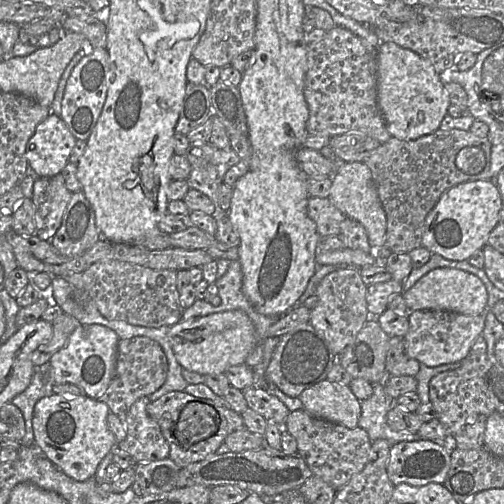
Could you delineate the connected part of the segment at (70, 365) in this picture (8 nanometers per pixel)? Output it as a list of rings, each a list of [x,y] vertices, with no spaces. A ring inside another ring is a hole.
[[[79,325],[66,345],[48,361],[52,386],[74,384],[82,388],[87,397],[99,399],[114,375],[119,340],[115,331],[103,325]]]

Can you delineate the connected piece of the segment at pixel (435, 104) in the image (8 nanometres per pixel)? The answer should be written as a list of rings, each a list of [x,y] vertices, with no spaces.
[[[389,41],[378,46],[377,91],[388,132],[401,140],[415,140],[438,130],[451,104],[445,83],[432,64],[414,51]]]

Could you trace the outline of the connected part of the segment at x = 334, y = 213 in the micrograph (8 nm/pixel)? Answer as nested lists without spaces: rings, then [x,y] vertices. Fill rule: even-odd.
[[[310,197],[307,210],[309,217],[316,223],[320,236],[340,234],[341,223],[346,216],[332,203],[329,197]]]

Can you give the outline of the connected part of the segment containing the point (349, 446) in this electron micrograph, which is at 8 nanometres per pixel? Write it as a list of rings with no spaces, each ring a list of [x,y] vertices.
[[[301,409],[289,413],[286,428],[295,438],[297,453],[306,462],[312,475],[322,479],[335,490],[345,486],[354,475],[361,472],[369,460],[372,441],[367,432],[359,426],[349,429],[343,425],[316,418]]]

